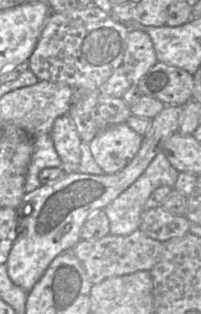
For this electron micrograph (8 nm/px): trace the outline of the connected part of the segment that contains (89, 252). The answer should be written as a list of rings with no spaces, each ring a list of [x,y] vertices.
[[[136,230],[125,236],[108,234],[94,241],[80,240],[71,251],[82,263],[90,282],[94,285],[108,278],[137,271],[150,271],[161,258],[164,243],[148,237],[141,230]]]

